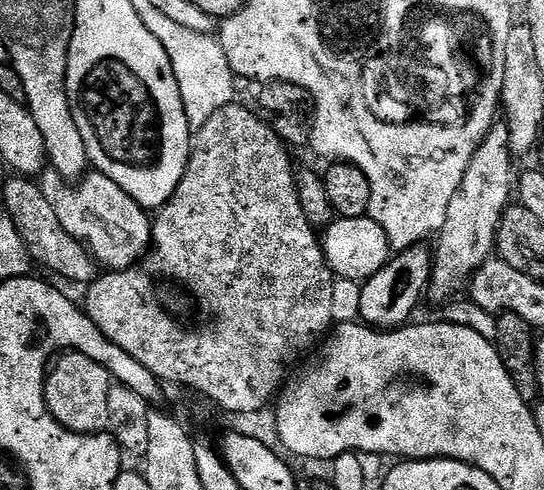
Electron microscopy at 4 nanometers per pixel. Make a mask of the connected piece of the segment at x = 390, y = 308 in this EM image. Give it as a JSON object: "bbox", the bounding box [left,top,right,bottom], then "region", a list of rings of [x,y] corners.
{"bbox":[360,244,434,330],"region":[[[416,244],[400,249],[390,258],[383,270],[361,284],[362,310],[360,319],[370,328],[392,330],[400,328],[414,319],[413,311],[417,308],[421,296],[426,295],[429,286],[429,274],[433,270],[434,253],[428,252],[425,244]]]}

